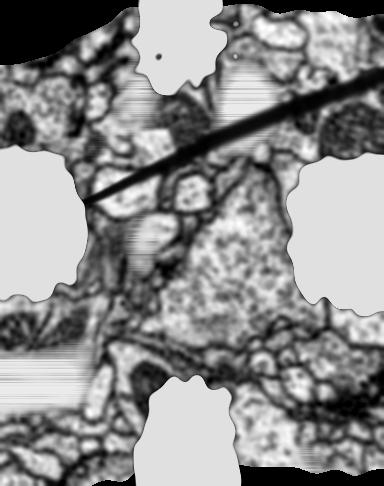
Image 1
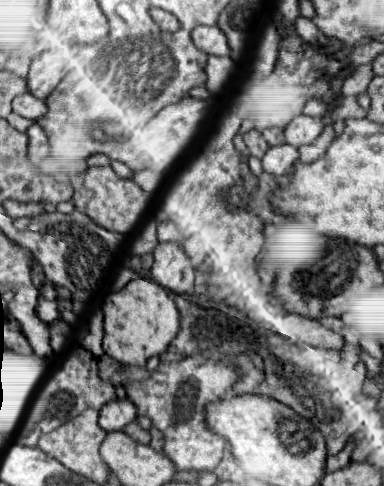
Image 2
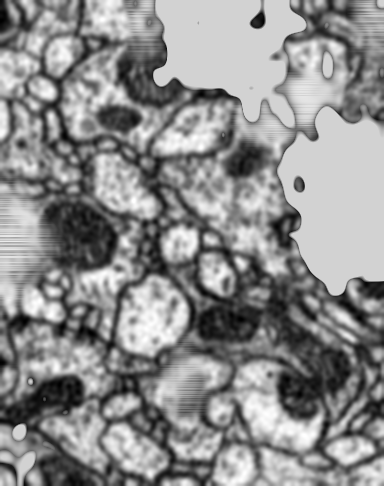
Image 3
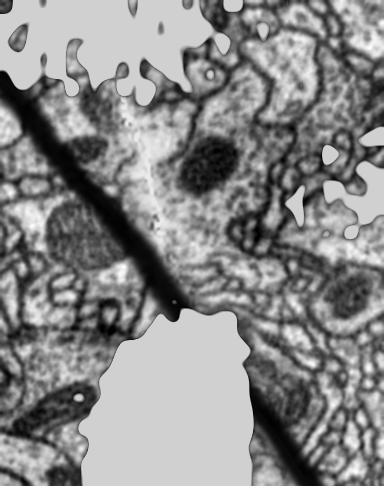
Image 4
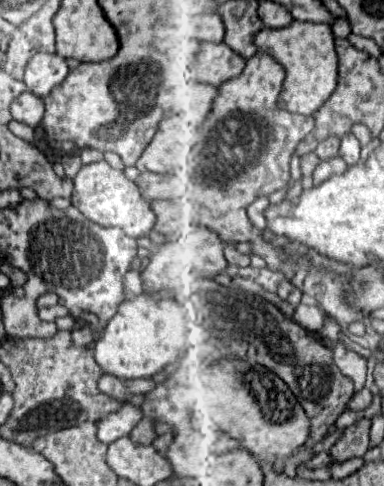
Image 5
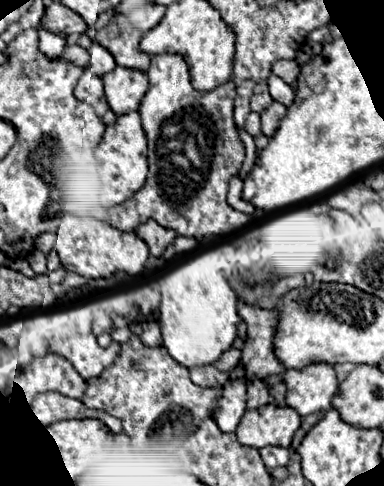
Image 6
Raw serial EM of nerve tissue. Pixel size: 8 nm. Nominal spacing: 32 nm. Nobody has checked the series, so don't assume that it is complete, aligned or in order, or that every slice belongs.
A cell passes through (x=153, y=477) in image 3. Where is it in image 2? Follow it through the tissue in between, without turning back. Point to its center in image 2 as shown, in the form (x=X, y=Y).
(x=140, y=468)

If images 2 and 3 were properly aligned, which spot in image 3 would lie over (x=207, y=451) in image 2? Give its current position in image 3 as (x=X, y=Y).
(x=206, y=443)

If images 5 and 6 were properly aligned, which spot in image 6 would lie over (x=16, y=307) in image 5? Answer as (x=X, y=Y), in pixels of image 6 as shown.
(x=76, y=350)

